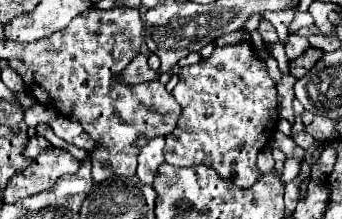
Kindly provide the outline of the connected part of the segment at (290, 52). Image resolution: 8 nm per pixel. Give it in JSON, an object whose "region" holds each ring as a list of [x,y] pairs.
{"region":[[[290,35],[288,45],[286,45],[286,55],[288,55],[288,59],[296,59],[296,57],[300,57],[308,47],[310,47],[310,43],[308,43],[306,37]]]}

